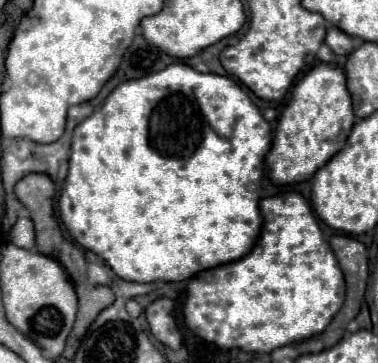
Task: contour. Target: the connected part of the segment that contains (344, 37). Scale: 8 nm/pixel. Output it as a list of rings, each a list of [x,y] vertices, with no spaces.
[[[330,26],[328,28],[328,34],[326,34],[326,44],[330,46],[330,50],[338,56],[348,56],[352,50],[354,50],[354,44],[352,44],[352,38],[348,34],[344,34],[342,30],[338,30],[336,26]]]

